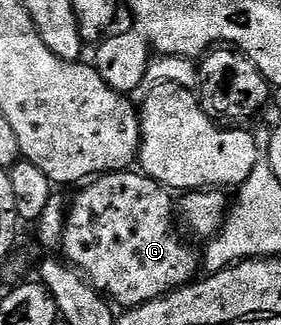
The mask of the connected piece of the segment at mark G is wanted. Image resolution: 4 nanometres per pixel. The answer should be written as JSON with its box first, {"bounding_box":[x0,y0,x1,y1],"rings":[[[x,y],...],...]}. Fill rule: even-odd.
{"bounding_box":[61,171,200,306],"rings":[[[124,171],[102,174],[84,184],[79,191],[67,210],[67,226],[63,232],[61,246],[61,252],[64,253],[62,256],[66,264],[78,269],[102,296],[110,299],[116,306],[144,305],[153,299],[164,297],[173,289],[191,284],[200,276],[200,250],[186,245],[179,238],[179,233],[175,230],[177,205],[173,200],[172,190],[167,186],[159,185],[142,171]]]}

